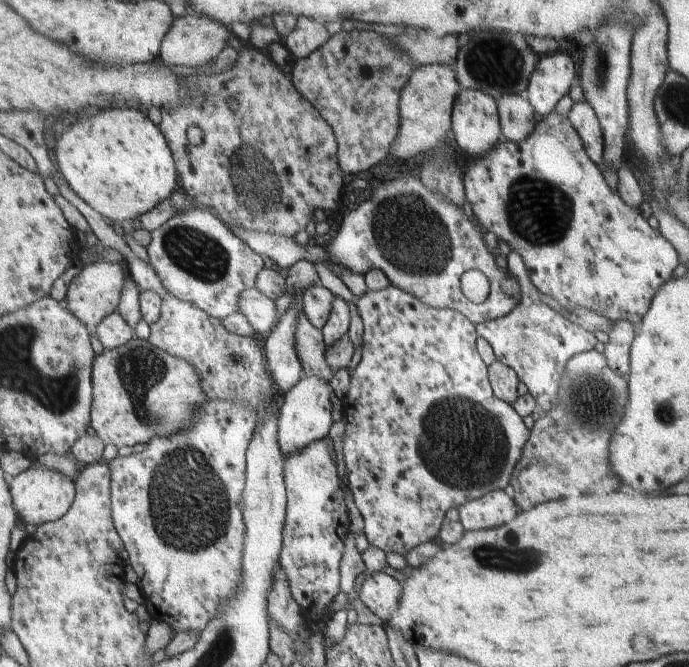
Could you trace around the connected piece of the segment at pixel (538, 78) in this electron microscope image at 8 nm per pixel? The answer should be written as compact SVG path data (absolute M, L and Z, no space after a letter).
M565 52L545 54L529 80L528 100L539 118L554 113L559 100L569 94L577 70Z

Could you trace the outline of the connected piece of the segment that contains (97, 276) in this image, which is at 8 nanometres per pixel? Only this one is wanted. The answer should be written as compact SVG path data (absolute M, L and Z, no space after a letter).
M94 262L82 269L75 278L69 282L65 296L68 309L89 328L90 332L95 334L96 327L118 310L125 288L125 278L128 268L124 262Z

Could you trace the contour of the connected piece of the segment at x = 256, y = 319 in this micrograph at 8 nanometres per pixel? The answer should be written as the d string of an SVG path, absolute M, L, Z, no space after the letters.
M255 287L243 292L239 300L239 312L247 316L255 332L266 336L277 326L279 310L275 300L263 294L259 288Z

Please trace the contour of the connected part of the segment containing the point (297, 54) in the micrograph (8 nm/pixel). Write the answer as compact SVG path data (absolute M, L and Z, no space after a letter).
M300 19L284 42L294 59L298 59L313 55L313 52L318 51L330 37L324 25L318 24L313 19Z

